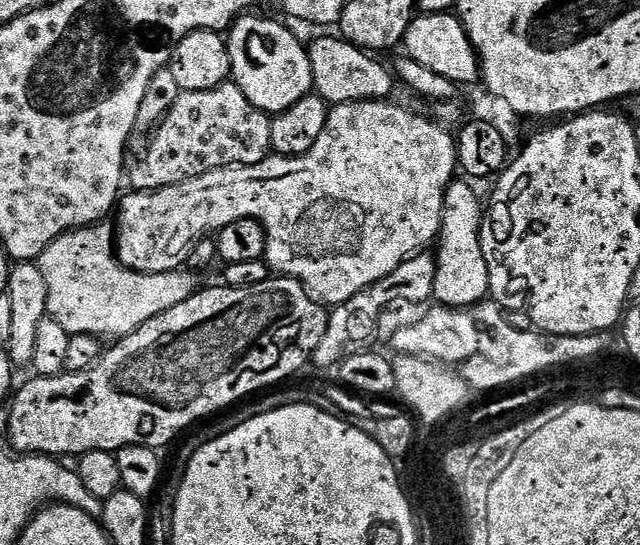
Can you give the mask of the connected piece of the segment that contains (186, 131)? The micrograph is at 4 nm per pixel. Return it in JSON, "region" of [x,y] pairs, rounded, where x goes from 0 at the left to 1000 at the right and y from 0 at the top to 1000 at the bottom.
{"region":[[[364,150],[338,158],[331,165],[280,169],[269,202],[253,215],[247,233],[233,251],[234,266],[217,294],[205,292],[200,301],[200,338],[213,352],[242,352],[256,341],[275,341],[294,334],[313,319],[325,319],[345,308],[367,308],[377,301],[405,301],[423,284],[423,215],[406,204]]]}

